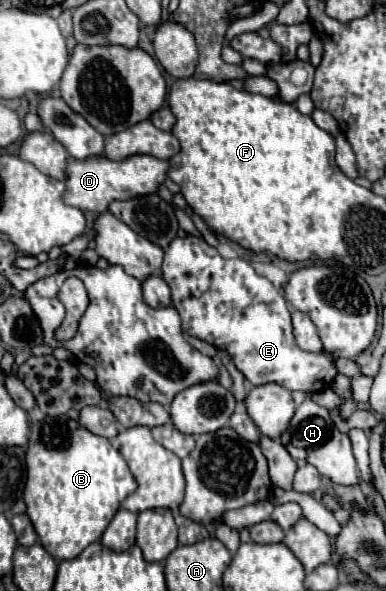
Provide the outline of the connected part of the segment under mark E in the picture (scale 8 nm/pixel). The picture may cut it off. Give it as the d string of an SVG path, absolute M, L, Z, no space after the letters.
M188 235L186 239L176 237L164 251L162 277L170 287L172 305L178 309L182 317L184 333L190 337L198 337L202 341L208 339L208 343L212 343L214 347L226 349L234 365L244 373L244 377L252 385L274 381L282 387L288 387L290 391L300 389L310 393L316 391L318 387L328 387L338 375L334 361L330 361L326 355L310 355L308 351L298 349L292 335L286 299L278 289L274 289L274 285L266 277L256 275L252 265L246 263L244 259L222 259L214 247L192 235Z

